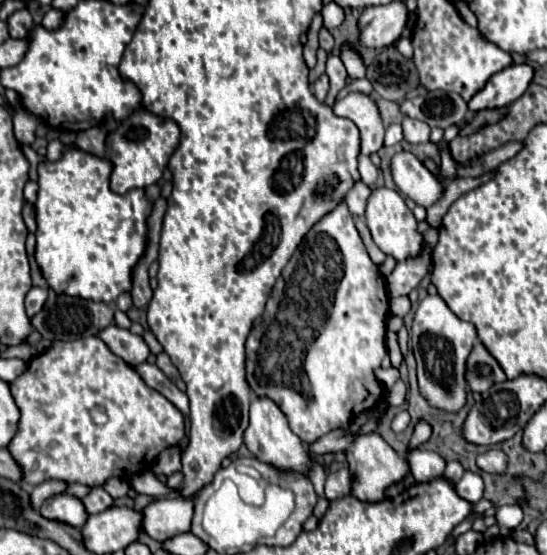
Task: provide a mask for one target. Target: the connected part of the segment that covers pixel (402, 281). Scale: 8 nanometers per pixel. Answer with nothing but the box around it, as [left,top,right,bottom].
[387,228,439,298]

